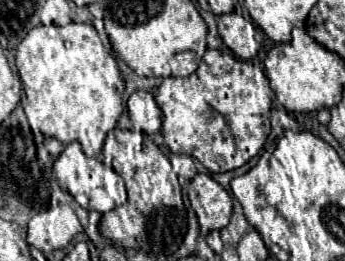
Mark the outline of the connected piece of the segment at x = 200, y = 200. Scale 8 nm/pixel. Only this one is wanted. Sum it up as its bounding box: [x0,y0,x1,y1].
[187,174,233,236]

